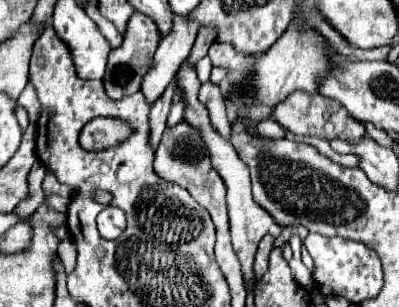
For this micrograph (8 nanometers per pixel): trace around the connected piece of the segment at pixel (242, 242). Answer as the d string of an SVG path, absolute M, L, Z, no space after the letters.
M184 60L176 72L176 92L182 94L182 102L186 104L186 110L184 110L184 122L188 122L190 126L194 126L194 130L200 132L202 140L206 142L206 148L210 152L210 160L212 160L212 168L220 174L220 178L224 180L226 184L226 190L228 190L228 216L230 216L230 232L232 232L232 246L234 246L234 252L238 254L240 262L242 262L242 272L244 272L244 278L246 278L246 288L254 288L254 272L252 272L252 264L254 264L254 254L256 254L256 248L258 248L258 242L266 236L271 234L275 238L278 237L282 228L270 218L270 214L266 214L266 210L262 210L262 206L258 206L254 200L252 200L252 192L250 192L250 172L248 172L248 166L238 158L234 146L224 140L210 124L210 118L208 118L208 110L206 106L198 100L198 88L200 88L200 82L198 82L198 76L196 76L196 70L194 66Z

